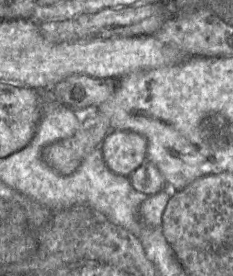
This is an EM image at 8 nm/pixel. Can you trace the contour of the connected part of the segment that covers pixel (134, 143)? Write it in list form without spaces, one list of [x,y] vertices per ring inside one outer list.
[[[111,130],[99,149],[112,173],[128,177],[146,160],[147,140],[136,132]]]

